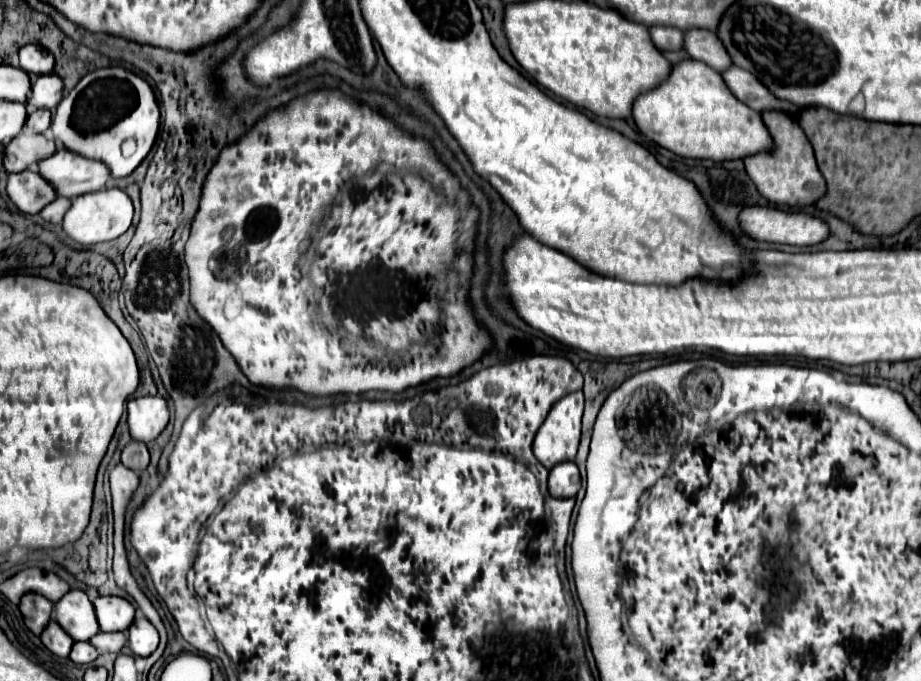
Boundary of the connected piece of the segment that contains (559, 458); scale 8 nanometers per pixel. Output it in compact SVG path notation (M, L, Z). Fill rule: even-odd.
M582 390L566 394L548 412L534 438L534 456L548 470L560 462L574 460L580 442L584 396Z

